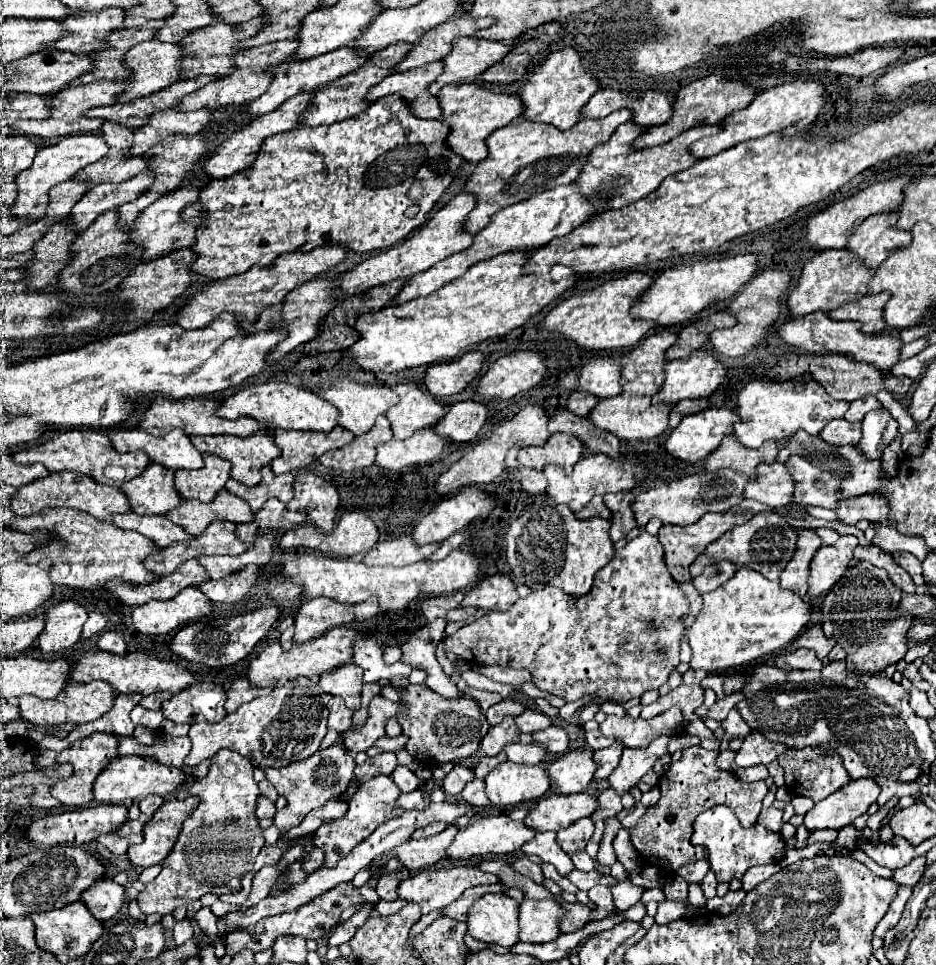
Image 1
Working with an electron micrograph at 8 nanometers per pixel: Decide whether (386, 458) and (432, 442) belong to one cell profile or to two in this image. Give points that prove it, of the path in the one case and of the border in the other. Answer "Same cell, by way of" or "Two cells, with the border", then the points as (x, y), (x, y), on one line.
Same cell, by way of (390, 460)

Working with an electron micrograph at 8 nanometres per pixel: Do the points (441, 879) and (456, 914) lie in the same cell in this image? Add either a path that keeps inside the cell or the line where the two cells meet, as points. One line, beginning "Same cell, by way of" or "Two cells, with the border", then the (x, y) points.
Two cells, with the border (441, 909), (455, 902), (471, 886), (497, 885), (500, 883)

